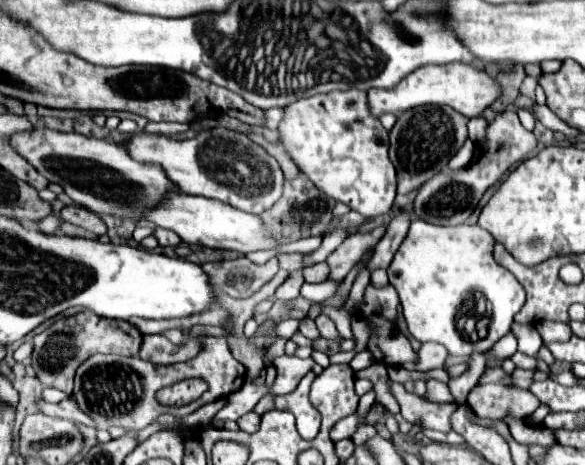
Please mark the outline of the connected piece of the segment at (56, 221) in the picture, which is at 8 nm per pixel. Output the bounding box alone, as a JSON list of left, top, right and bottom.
[38,215,62,233]

